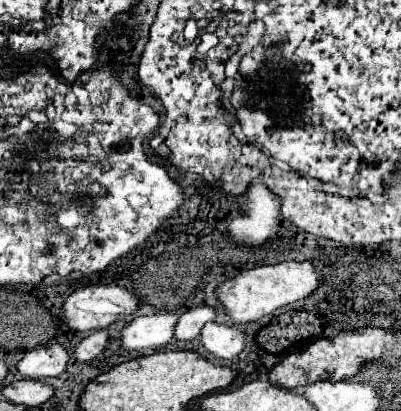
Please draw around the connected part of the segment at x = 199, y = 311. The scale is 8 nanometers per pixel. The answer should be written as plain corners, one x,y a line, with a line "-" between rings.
197,306
187,310
185,314
179,316
175,328
173,328
173,336
175,340
193,340
199,336
201,326
205,326
207,322
213,322
215,318
215,308
211,306

